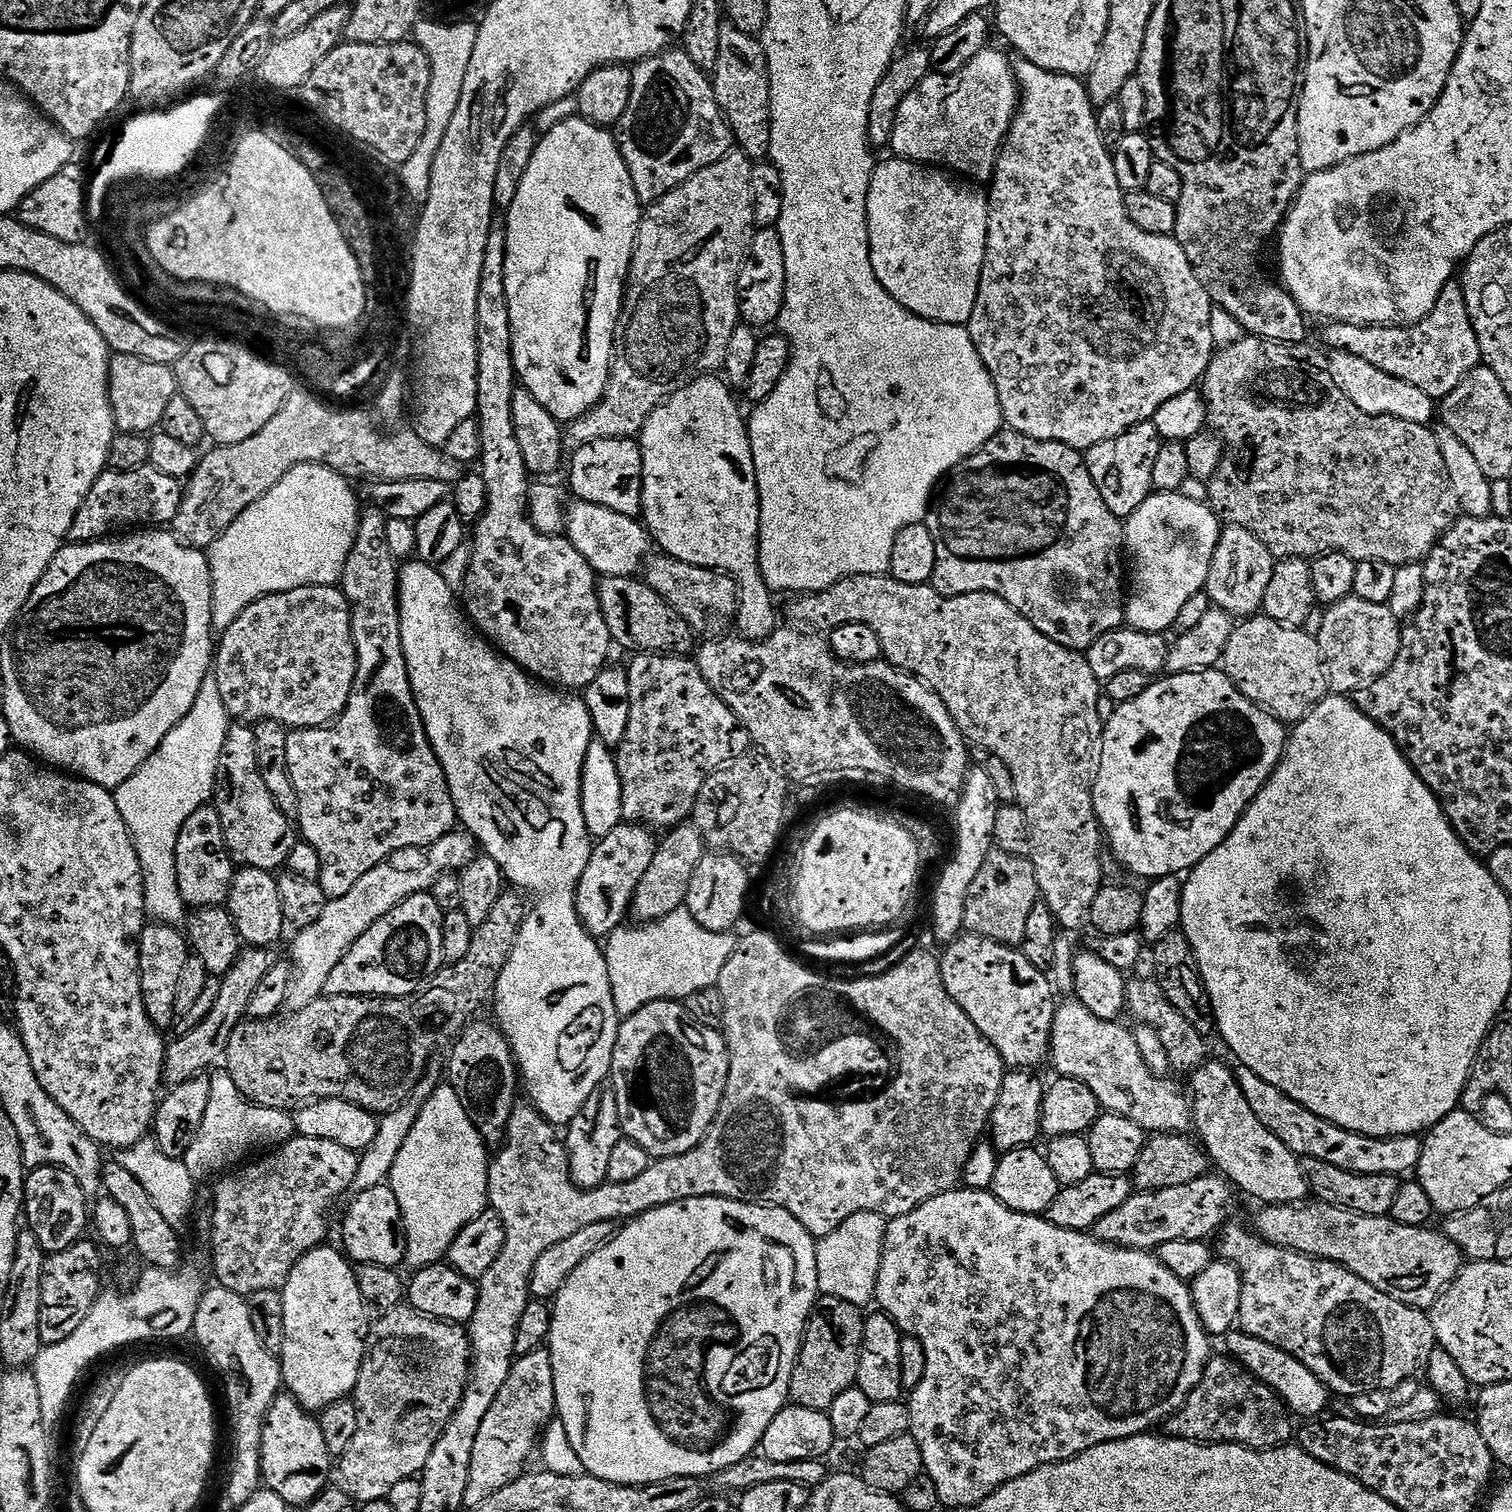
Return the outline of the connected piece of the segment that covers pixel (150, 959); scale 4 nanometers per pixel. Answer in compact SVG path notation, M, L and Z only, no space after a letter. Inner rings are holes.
M159 922L145 923L139 942L140 981L146 1014L155 1022L157 1028L168 1030L171 1024L173 1027L178 1016L176 999L190 955L190 944L179 927Z

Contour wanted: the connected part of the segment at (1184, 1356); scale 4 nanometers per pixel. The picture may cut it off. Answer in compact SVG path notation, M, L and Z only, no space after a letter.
M953 1190L938 1194L934 1198L922 1202L922 1206L910 1210L910 1214L893 1216L887 1221L884 1229L884 1253L880 1259L880 1269L876 1275L876 1294L874 1300L877 1305L880 1303L878 1308L881 1313L888 1315L907 1335L916 1336L920 1339L922 1346L925 1347L925 1376L918 1386L910 1392L912 1400L909 1399L907 1401L910 1418L912 1419L910 1435L917 1440L918 1448L921 1450L922 1462L924 1463L923 1471L932 1479L934 1486L938 1486L938 1498L941 1505L945 1509L948 1507L966 1510L970 1506L982 1503L986 1497L994 1494L996 1489L1001 1488L1006 1482L1022 1478L1026 1474L1033 1472L1035 1468L1041 1468L1047 1464L1061 1464L1064 1460L1072 1460L1078 1454L1082 1454L1099 1444L1151 1433L1155 1429L1152 1427L1159 1420L1160 1423L1167 1421L1169 1416L1179 1412L1187 1404L1188 1395L1196 1389L1198 1382L1204 1377L1204 1371L1210 1359L1210 1351L1208 1352L1210 1337L1196 1313L1196 1307L1192 1301L1191 1287L1185 1281L1178 1279L1173 1272L1166 1270L1166 1266L1160 1260L1159 1255L1138 1248L1117 1248L1114 1244L1103 1244L1101 1240L1096 1239L1095 1235L1088 1232L1075 1232L1074 1230L1066 1230L1065 1228L1054 1226L1044 1216L1027 1216L1026 1214L1012 1212L997 1196L992 1195L991 1191L988 1190L960 1191Z

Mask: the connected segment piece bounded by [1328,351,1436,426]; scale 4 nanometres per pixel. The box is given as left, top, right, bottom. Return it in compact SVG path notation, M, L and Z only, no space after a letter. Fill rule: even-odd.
M1333 351L1329 355L1328 369L1335 378L1337 387L1340 387L1363 413L1371 416L1396 417L1422 426L1429 425L1432 422L1430 420L1435 419L1436 402L1431 396L1405 380L1394 378L1393 375L1378 370L1365 359L1358 358L1349 352Z

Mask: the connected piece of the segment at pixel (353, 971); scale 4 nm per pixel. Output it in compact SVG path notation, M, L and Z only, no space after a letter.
M419 892L416 896L411 896L390 914L386 914L378 922L350 946L350 950L334 966L334 971L330 978L326 978L325 993L329 996L374 996L377 998L391 998L394 996L415 996L420 989L431 981L432 977L445 967L444 955L442 954L442 922L444 921L444 911L434 902L434 898L428 892Z

